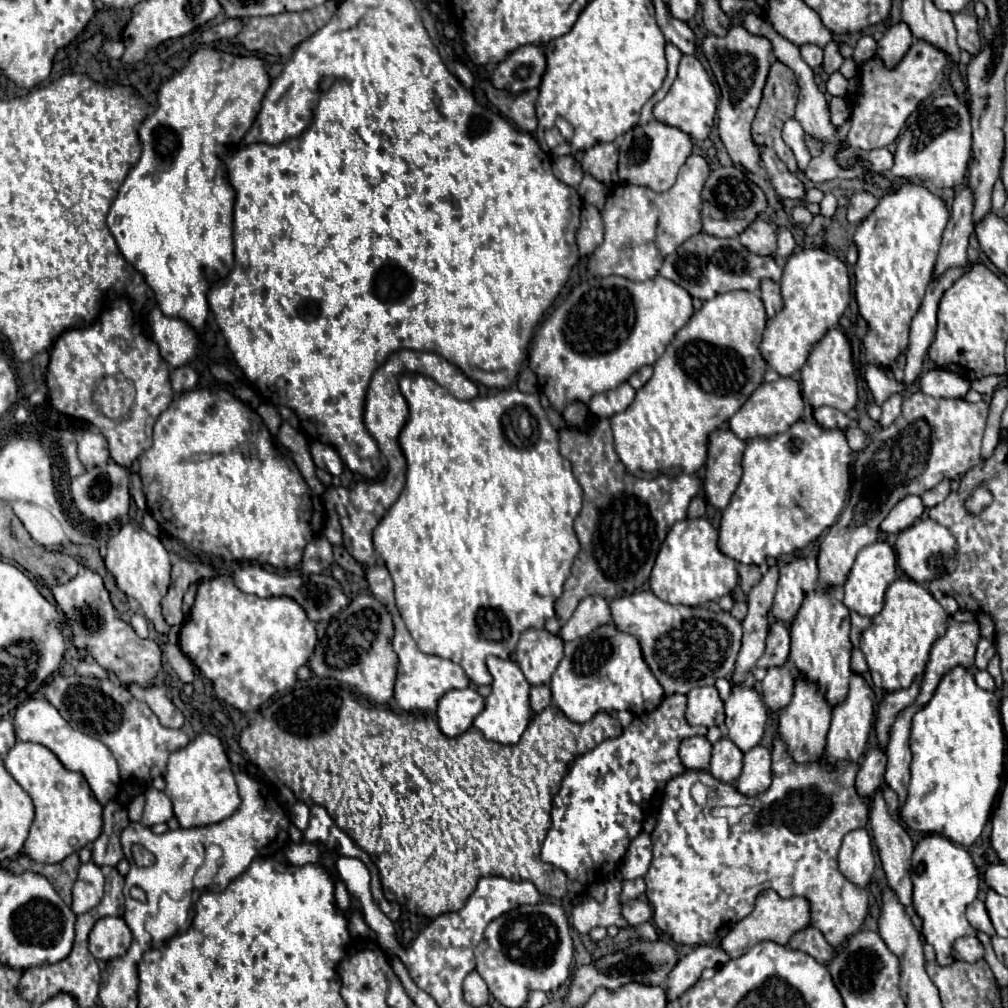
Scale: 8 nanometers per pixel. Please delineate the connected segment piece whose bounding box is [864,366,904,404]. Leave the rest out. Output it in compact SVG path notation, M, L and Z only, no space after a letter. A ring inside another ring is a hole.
M868 366L868 368L866 368L864 380L866 380L866 384L868 384L868 388L870 388L876 404L882 404L882 402L884 402L890 394L894 394L894 392L904 390L904 384L902 384L902 382L890 380L890 378L886 376L886 372L880 370L880 368L876 368L876 366Z

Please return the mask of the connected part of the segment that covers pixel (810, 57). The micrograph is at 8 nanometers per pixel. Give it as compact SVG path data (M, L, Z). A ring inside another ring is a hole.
M806 44L806 46L800 46L800 54L812 70L818 70L822 66L822 48L814 44Z

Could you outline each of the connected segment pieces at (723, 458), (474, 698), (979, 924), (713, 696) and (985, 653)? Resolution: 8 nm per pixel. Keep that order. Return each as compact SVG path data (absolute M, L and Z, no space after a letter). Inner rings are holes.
M714 430L708 442L704 492L714 508L726 508L742 476L742 452L746 442L730 430Z
M474 688L450 690L438 700L438 726L450 738L460 736L472 726L474 718L482 712L482 708L484 698Z
M974 900L974 902L968 906L966 918L968 918L968 922L972 924L974 930L984 932L984 934L988 934L988 936L994 936L994 934L996 934L996 932L994 932L994 926L992 926L992 922L990 922L988 910L986 910L986 906L984 906L982 900Z
M702 686L688 692L686 720L696 726L722 726L724 724L724 702L714 686Z
M980 638L978 642L978 652L976 652L976 668L978 670L986 670L986 664L988 660L996 654L996 646L994 646L994 640L990 638Z

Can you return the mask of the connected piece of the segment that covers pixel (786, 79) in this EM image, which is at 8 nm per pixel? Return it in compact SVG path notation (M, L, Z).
M776 60L772 64L772 68L770 68L770 76L768 76L768 82L766 82L766 88L764 88L764 96L762 96L760 108L756 112L756 118L752 122L752 140L754 140L756 146L770 146L770 148L774 148L778 158L788 166L790 172L798 172L798 166L796 166L792 150L788 146L784 146L780 130L782 130L784 122L794 116L796 102L798 102L798 86L796 86L794 72L788 66L784 66L782 62Z

